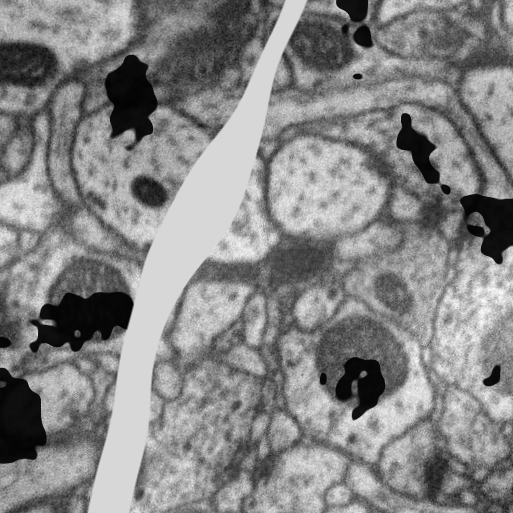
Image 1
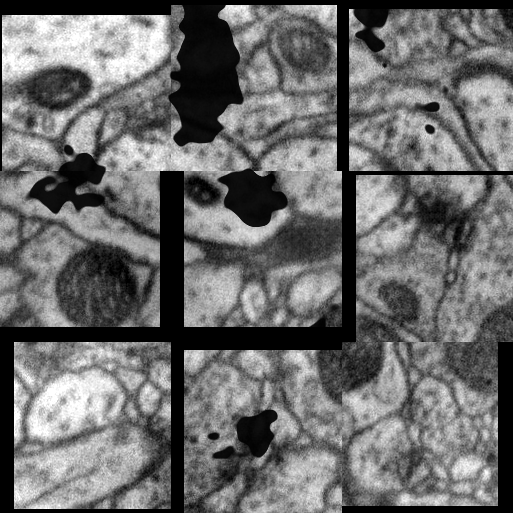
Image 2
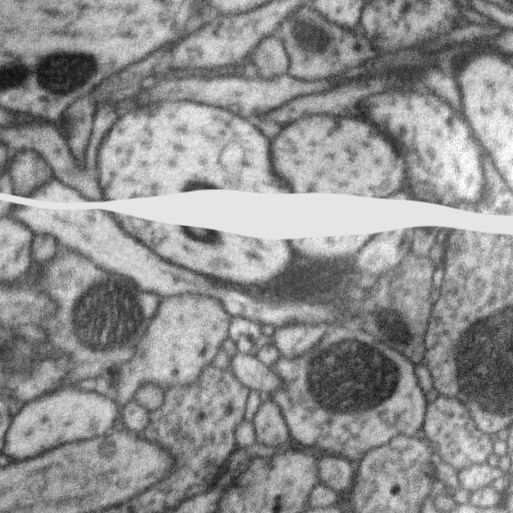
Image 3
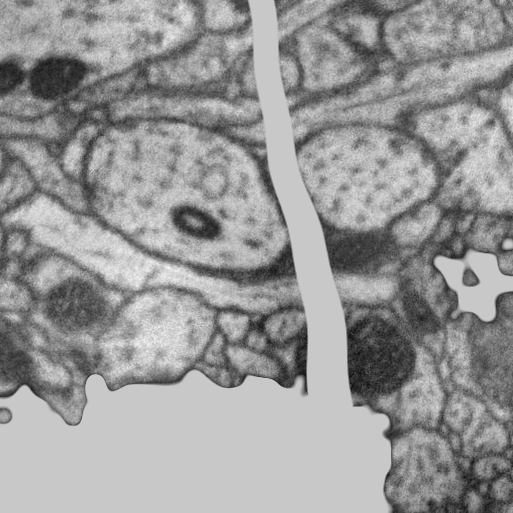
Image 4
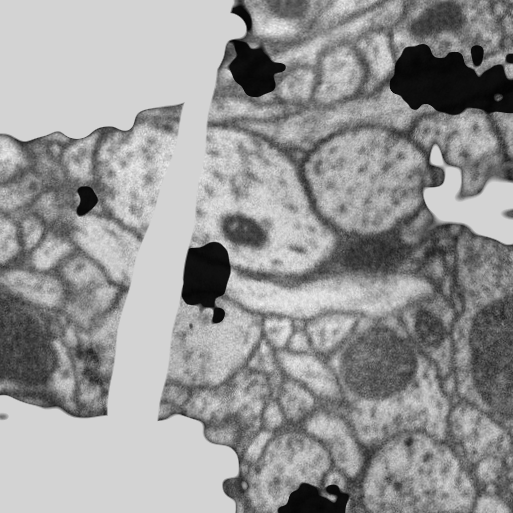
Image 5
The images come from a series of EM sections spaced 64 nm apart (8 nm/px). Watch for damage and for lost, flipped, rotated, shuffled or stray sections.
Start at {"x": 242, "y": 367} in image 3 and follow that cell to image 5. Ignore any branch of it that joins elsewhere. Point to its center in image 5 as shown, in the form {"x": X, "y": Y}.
{"x": 310, "y": 370}

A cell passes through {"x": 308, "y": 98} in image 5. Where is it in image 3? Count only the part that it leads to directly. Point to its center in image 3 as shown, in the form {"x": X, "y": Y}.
{"x": 271, "y": 57}

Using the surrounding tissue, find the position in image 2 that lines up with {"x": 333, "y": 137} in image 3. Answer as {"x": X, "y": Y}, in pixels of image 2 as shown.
{"x": 326, "y": 157}

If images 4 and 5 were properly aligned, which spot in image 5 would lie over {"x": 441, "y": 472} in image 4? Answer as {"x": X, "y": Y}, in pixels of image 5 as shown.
{"x": 443, "y": 477}

